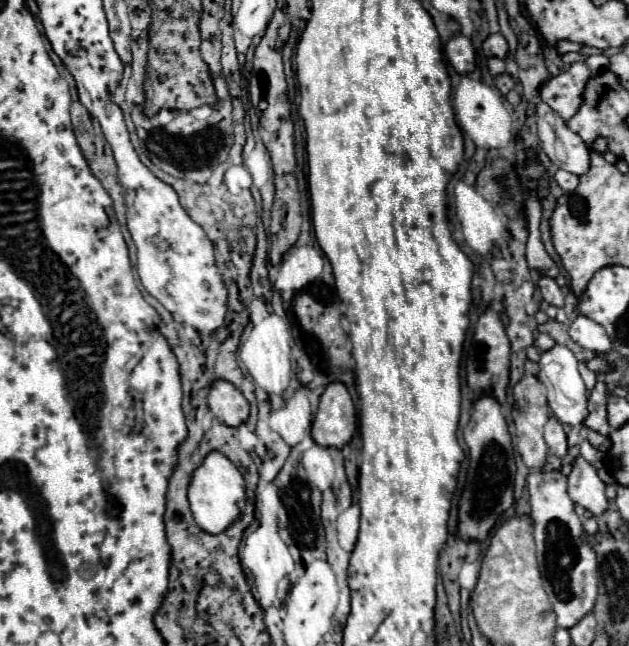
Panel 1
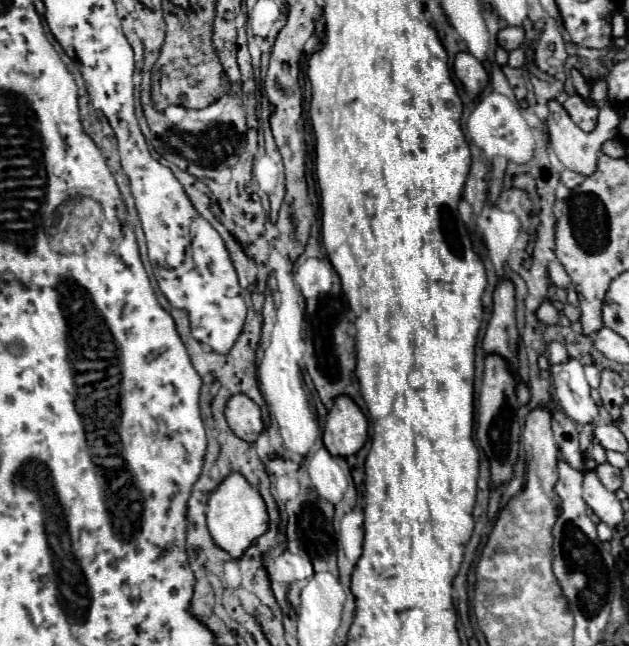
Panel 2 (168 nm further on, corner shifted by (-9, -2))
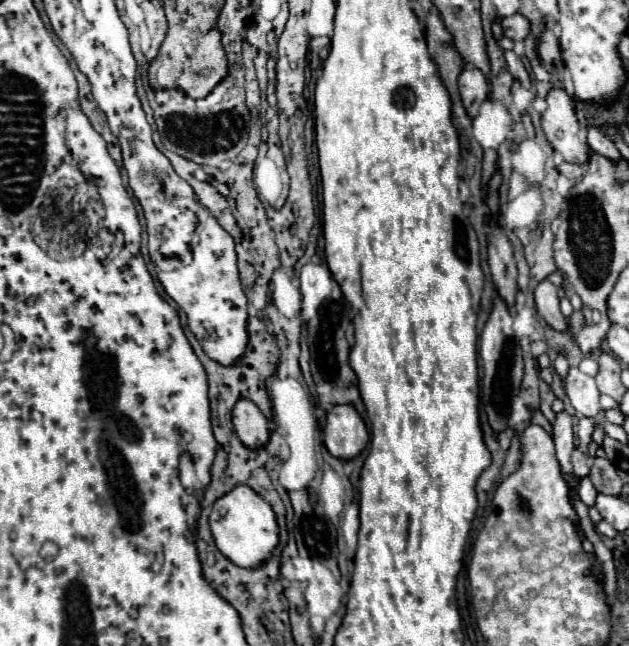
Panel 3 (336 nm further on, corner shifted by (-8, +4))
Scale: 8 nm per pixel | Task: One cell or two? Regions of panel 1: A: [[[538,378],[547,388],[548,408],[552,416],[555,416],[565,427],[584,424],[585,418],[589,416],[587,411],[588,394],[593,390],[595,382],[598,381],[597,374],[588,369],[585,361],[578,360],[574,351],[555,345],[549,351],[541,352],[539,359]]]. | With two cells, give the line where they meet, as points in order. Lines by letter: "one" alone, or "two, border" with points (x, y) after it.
A: two, border (579, 362), (577, 368), (584, 386), (589, 392)

